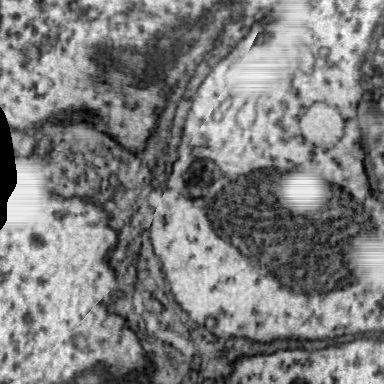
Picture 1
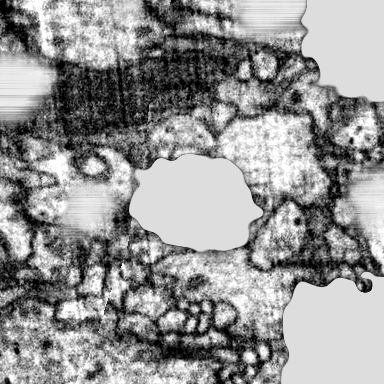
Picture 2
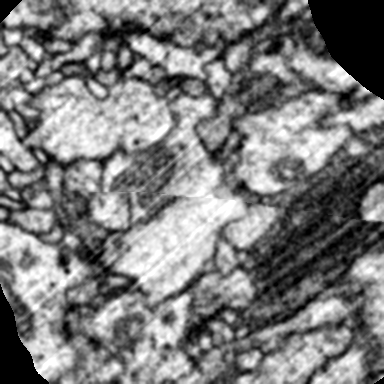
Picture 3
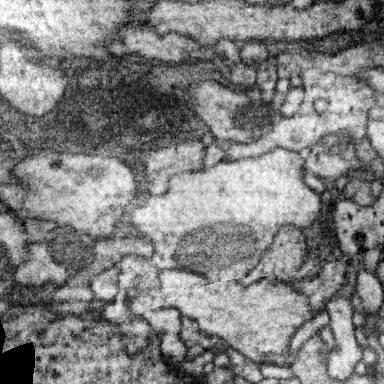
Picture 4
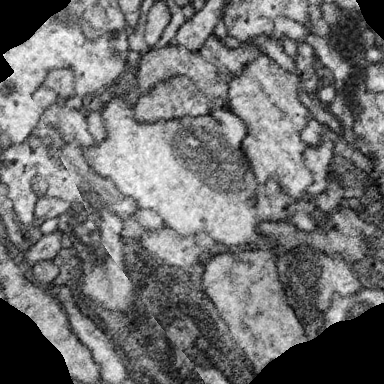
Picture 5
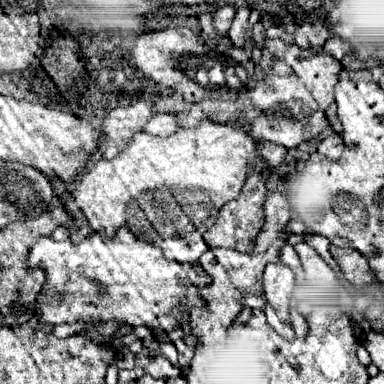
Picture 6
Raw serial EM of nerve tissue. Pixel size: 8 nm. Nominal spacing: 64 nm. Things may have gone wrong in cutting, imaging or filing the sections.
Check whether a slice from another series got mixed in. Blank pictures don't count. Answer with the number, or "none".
1

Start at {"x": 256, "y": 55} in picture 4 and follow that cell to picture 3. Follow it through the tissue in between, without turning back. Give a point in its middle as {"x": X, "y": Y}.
{"x": 249, "y": 360}

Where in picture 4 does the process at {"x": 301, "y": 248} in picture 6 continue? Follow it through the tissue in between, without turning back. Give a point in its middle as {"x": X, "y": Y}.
{"x": 369, "y": 287}

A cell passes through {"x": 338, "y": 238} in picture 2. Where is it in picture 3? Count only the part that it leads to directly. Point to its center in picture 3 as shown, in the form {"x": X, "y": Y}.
{"x": 39, "y": 221}

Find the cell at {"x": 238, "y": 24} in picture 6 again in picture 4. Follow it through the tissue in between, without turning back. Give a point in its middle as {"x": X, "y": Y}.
{"x": 267, "y": 76}

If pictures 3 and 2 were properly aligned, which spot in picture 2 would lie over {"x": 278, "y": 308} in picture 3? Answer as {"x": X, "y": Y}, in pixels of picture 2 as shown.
{"x": 199, "y": 45}

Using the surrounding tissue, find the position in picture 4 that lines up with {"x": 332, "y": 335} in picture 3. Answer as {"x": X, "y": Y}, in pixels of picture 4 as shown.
{"x": 176, "y": 25}

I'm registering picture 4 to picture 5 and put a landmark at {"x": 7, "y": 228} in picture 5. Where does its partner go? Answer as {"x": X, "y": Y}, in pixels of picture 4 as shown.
{"x": 306, "y": 52}

